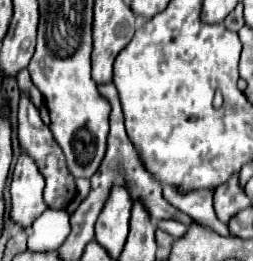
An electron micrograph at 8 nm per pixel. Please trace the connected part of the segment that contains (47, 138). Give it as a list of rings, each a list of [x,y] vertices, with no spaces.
[[[21,91],[21,99],[19,99],[19,143],[21,143],[21,149],[35,159],[39,171],[45,177],[43,199],[45,199],[47,207],[65,209],[71,203],[71,199],[77,195],[75,179],[73,179],[73,175],[69,175],[69,169],[65,165],[65,155],[63,155],[61,147],[57,145],[57,141],[53,139],[49,127],[41,121],[39,109],[33,105],[33,101],[31,101],[27,91]]]

